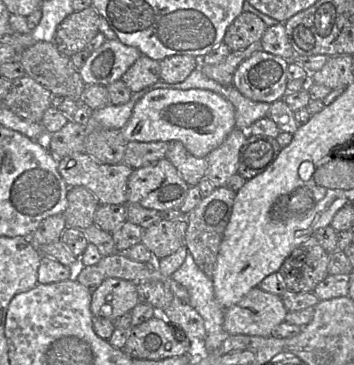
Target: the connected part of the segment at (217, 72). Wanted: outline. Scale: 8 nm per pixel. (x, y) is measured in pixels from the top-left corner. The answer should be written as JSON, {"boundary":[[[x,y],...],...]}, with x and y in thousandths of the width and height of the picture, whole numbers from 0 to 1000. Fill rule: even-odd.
{"boundary":[[[723,115],[689,137],[653,140],[638,162],[613,178],[565,175],[562,189],[585,214],[630,236],[647,236],[655,233],[658,208],[675,175],[726,140],[740,140],[734,115]]]}

